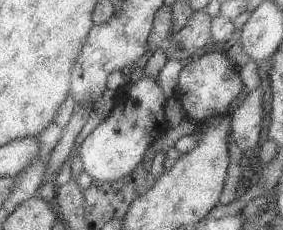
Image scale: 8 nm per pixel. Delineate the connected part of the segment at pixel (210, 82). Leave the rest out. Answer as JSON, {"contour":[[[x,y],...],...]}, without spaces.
{"contour":[[[224,51],[202,53],[198,58],[181,67],[178,73],[178,84],[173,97],[180,103],[185,117],[195,121],[196,125],[205,122],[214,116],[230,114],[234,104],[243,95],[243,83],[237,68],[233,67],[229,60],[229,54]]]}

